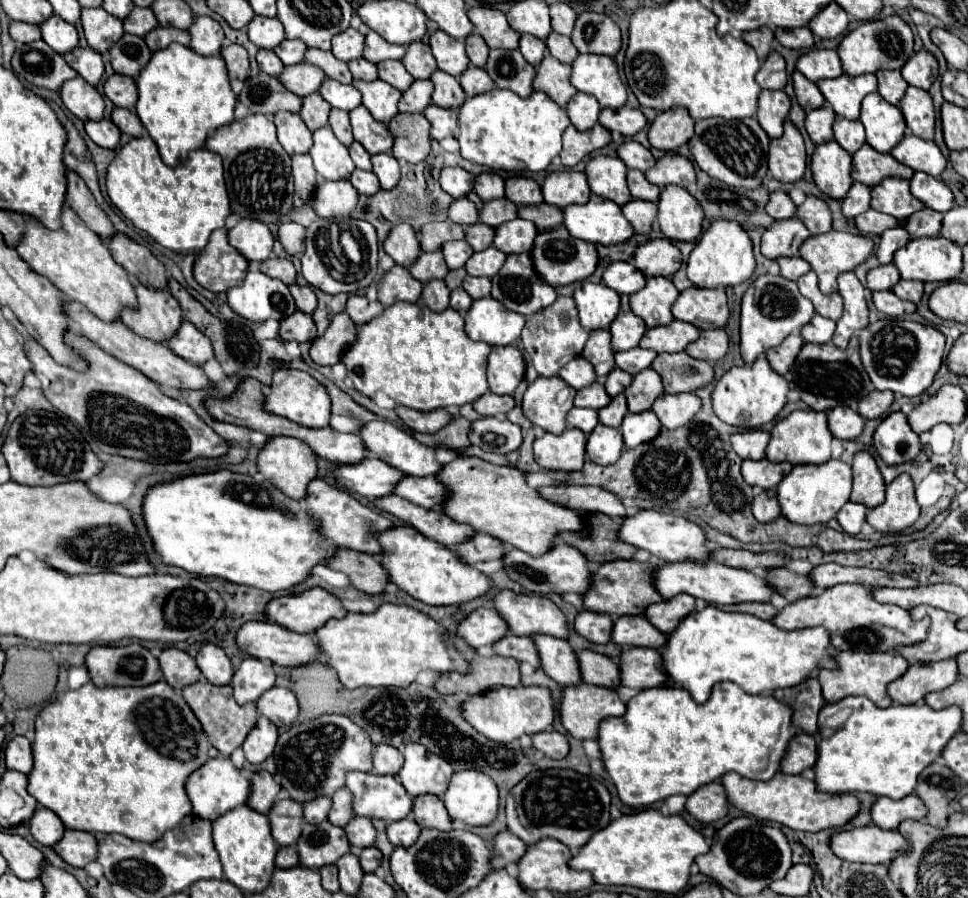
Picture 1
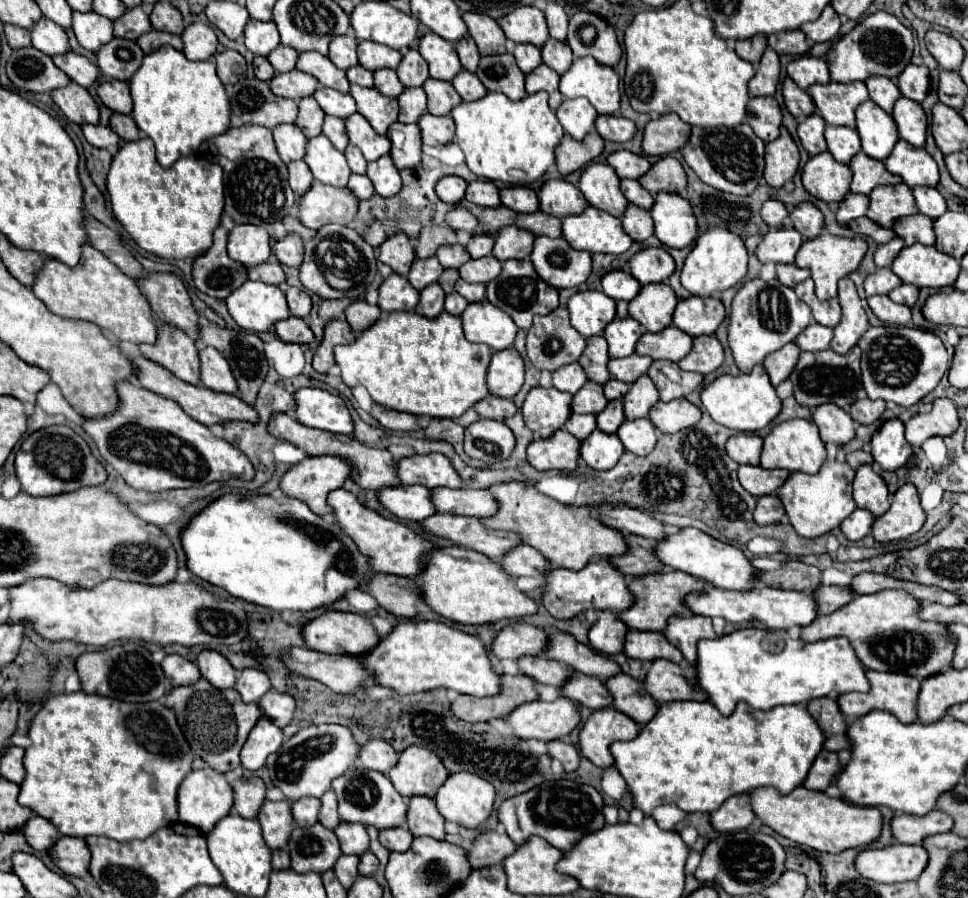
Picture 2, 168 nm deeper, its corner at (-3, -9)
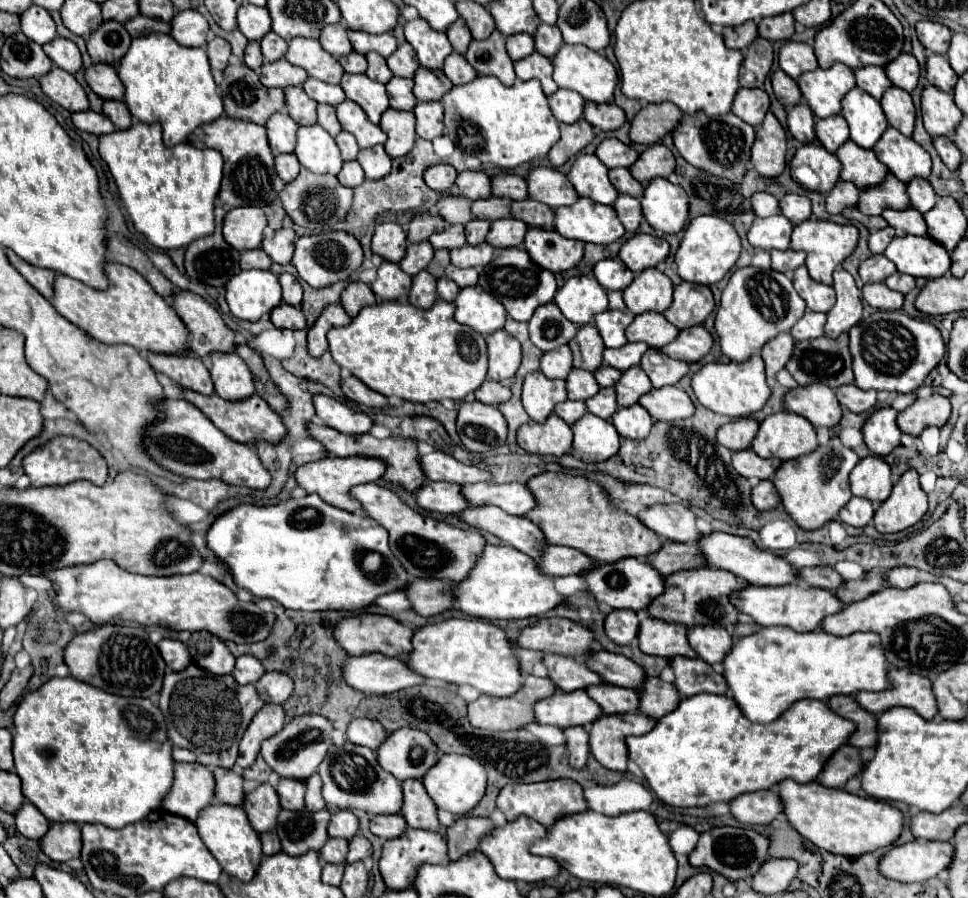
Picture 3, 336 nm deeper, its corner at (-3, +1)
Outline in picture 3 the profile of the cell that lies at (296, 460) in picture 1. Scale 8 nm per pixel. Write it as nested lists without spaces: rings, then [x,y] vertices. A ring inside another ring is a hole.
[[[324,456],[320,460],[308,462],[304,466],[300,466],[294,474],[296,482],[300,488],[304,488],[308,494],[314,492],[318,494],[326,504],[332,504],[340,510],[348,510],[348,512],[358,512],[360,504],[348,494],[348,490],[356,484],[364,484],[364,482],[376,482],[382,474],[384,474],[384,462],[376,460],[376,458],[364,458],[364,456],[350,456],[350,458],[334,458],[334,456]]]

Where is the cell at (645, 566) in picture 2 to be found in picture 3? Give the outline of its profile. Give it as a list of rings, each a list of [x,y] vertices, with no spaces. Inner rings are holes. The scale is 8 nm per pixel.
[[[666,540],[658,552],[650,554],[648,560],[650,560],[652,568],[656,568],[662,576],[668,576],[678,570],[706,566],[704,558],[698,554],[698,548],[694,544],[670,542],[670,540]]]

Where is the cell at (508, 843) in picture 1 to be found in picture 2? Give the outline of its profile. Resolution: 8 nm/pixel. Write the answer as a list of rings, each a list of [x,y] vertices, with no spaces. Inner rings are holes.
[[[486,830],[474,838],[470,850],[466,850],[466,858],[472,868],[498,866],[514,850],[516,850],[516,844],[508,838],[508,834],[498,834],[496,830]]]

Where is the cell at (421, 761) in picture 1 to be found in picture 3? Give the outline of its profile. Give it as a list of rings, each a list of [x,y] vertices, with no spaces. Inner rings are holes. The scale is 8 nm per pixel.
[[[400,728],[392,732],[376,754],[380,766],[400,782],[410,778],[420,780],[440,758],[430,736],[414,728]]]

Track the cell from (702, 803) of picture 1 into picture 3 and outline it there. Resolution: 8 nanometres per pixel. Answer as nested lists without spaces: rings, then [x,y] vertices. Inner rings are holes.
[[[774,790],[746,792],[730,804],[730,814],[742,824],[770,824],[782,810],[780,796]]]

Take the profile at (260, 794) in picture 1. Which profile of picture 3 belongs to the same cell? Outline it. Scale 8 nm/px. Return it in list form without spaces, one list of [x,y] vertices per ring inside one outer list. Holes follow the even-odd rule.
[[[214,768],[216,776],[216,800],[232,806],[240,806],[244,802],[244,778],[242,774],[228,768]]]

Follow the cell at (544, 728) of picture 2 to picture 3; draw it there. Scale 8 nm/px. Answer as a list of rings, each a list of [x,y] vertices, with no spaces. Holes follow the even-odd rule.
[[[576,690],[576,692],[554,692],[554,696],[548,696],[544,700],[538,700],[534,704],[534,720],[538,724],[552,724],[552,726],[558,726],[558,728],[582,726],[582,724],[594,722],[600,714],[602,714],[600,706],[584,690]]]

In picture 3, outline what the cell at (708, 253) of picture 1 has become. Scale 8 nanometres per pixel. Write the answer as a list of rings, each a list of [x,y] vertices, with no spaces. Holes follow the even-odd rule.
[[[698,216],[686,228],[680,248],[674,256],[674,262],[684,282],[710,286],[722,280],[732,270],[738,256],[740,256],[740,236],[736,228],[728,220],[722,220],[718,216]]]

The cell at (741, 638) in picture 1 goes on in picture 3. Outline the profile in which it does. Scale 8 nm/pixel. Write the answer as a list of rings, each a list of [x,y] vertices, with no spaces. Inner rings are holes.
[[[768,626],[760,634],[738,638],[724,656],[722,666],[724,680],[738,708],[748,720],[764,724],[776,720],[800,698],[826,700],[836,694],[854,694],[860,690],[878,692],[888,688],[888,666],[880,636],[874,632],[832,636],[822,630],[794,632],[784,626]]]

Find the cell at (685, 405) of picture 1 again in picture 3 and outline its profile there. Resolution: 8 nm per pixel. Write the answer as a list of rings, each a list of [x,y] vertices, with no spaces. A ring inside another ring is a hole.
[[[664,386],[660,390],[652,388],[640,398],[640,404],[650,412],[652,420],[674,422],[684,420],[694,414],[694,404],[690,396],[680,386]]]

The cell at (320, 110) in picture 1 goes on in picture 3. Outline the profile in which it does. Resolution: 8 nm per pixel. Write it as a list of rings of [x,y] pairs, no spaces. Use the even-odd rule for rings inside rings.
[[[300,86],[286,88],[286,110],[298,122],[298,126],[316,124],[316,100],[312,100]]]

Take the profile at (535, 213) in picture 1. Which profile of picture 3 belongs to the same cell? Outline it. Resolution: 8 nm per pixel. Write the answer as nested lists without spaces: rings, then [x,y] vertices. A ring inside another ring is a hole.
[[[530,198],[522,202],[512,202],[512,216],[526,222],[528,226],[548,228],[548,230],[554,228],[554,210]]]

